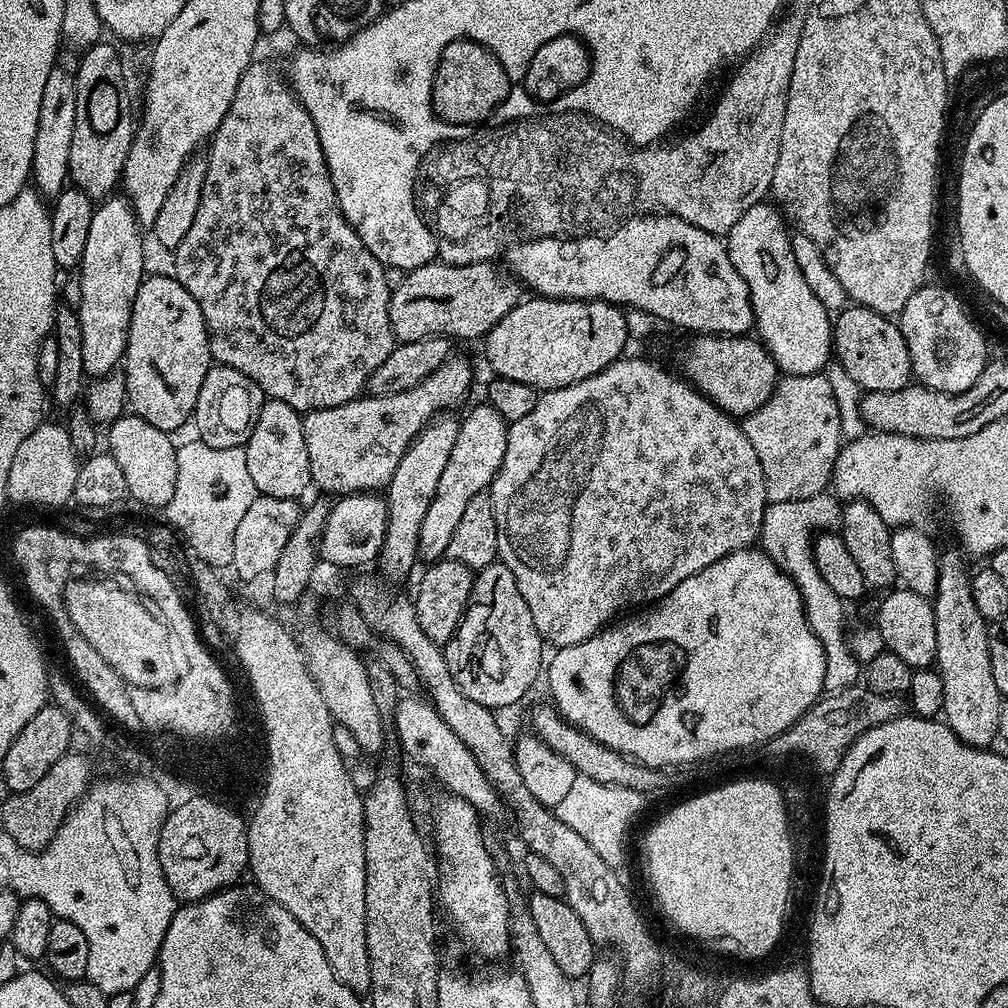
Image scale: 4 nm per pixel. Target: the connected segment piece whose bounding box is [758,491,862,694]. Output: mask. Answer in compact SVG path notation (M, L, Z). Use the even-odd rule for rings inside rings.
M827 491L801 500L774 502L764 511L758 537L762 551L796 583L796 589L800 591L810 630L814 630L818 642L822 642L822 650L826 654L824 692L828 694L853 687L862 676L862 665L852 656L849 629L844 629L845 601L840 600L838 594L830 590L830 586L826 586L822 574L818 574L818 566L814 566L812 557L814 537L835 529L839 525L841 511L841 501Z

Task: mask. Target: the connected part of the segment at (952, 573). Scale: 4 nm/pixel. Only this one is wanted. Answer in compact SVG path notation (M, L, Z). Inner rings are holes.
M959 551L956 552L940 552L938 586L932 600L936 623L934 668L942 678L944 695L942 720L950 730L954 730L962 743L972 748L988 748L991 740L995 741L998 737L1002 697L998 686L994 686L994 673L990 670L989 621L984 620L974 606L972 578L969 569L964 569L965 557Z

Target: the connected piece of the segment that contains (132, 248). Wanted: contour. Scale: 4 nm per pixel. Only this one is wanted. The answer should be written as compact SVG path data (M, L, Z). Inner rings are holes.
M120 194L101 199L90 218L86 254L78 275L82 282L82 302L78 309L82 322L82 362L89 377L117 371L128 345L128 327L138 286L146 279L144 240L132 204Z

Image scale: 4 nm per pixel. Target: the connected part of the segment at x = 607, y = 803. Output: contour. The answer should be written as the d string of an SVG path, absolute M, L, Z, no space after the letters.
M578 774L570 786L569 793L562 798L554 811L560 821L589 842L607 865L617 869L624 860L624 842L628 825L639 814L644 800L645 795L641 792L625 787L610 787L609 784L596 782Z

